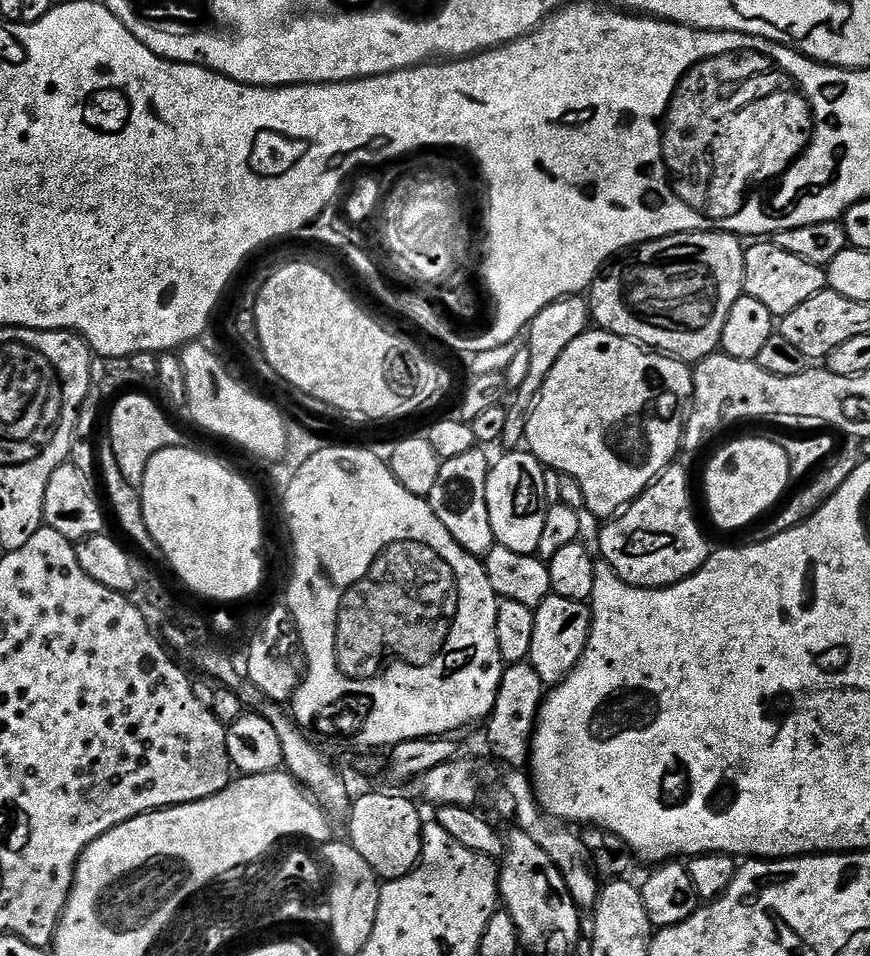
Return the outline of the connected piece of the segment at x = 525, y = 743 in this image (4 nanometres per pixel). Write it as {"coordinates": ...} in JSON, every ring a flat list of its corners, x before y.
{"coordinates":[[531,664,507,665,502,682,496,695,495,706,487,721,486,738,495,759,512,768,523,767,530,756,531,737,535,731,536,718,539,716,540,705,546,695,546,685,541,682,537,671]]}

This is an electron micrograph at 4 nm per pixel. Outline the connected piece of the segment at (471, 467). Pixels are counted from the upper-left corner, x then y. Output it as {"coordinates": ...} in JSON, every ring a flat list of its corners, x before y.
{"coordinates":[[479,447,470,449,458,458,443,461,434,488,426,497,438,522,450,530,450,534,471,556,484,558,497,545,494,530,490,526,490,510,486,510,486,478,490,467,487,451]]}

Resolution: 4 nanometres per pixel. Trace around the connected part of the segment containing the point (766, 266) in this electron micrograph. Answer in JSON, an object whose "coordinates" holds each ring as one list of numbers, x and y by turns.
{"coordinates":[[752,242,744,249,744,295,762,302,773,318,798,310,802,302,827,288,828,273,821,265,806,262,798,254,789,254,774,242]]}

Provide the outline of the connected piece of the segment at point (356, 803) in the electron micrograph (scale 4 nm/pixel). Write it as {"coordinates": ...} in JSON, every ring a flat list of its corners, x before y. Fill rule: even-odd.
{"coordinates":[[368,792,352,801,348,820,347,839,370,862,381,881,397,880,416,869,424,855,424,826,420,812,412,800,391,796,388,792]]}

